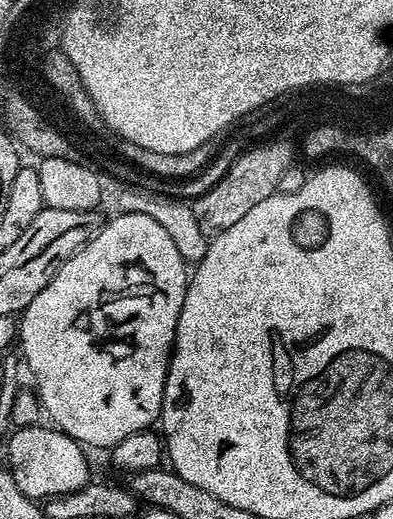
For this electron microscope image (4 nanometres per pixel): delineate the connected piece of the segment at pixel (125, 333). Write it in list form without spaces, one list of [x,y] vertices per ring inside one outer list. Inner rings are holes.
[[[126,211],[115,219],[107,218],[92,238],[89,239],[71,259],[64,261],[62,268],[55,273],[52,281],[32,297],[32,305],[21,312],[18,323],[17,342],[22,342],[21,358],[24,360],[25,370],[34,374],[33,386],[36,388],[38,402],[49,422],[57,430],[71,435],[76,442],[90,447],[106,447],[112,449],[124,437],[132,437],[132,433],[151,430],[162,418],[162,402],[164,401],[164,385],[170,368],[170,357],[174,350],[174,334],[180,317],[180,309],[184,305],[186,284],[188,282],[188,264],[180,257],[180,249],[167,231],[152,217],[144,217],[144,213]]]

